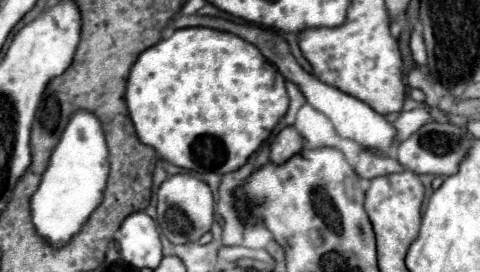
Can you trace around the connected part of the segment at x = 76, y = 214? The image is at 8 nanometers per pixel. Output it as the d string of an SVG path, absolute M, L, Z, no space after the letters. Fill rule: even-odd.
M76 110L70 116L60 142L50 154L38 190L30 196L30 216L36 234L52 248L68 244L88 222L88 216L92 216L92 212L100 206L108 172L108 146L100 120L88 110Z

